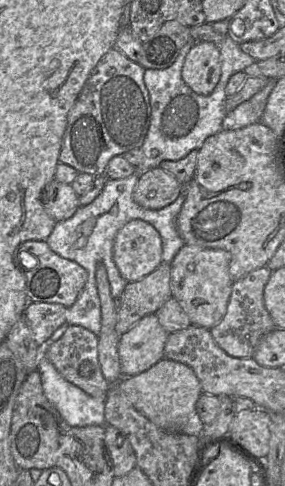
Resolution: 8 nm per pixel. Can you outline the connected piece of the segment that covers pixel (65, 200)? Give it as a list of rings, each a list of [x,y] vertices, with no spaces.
[[[52,180],[42,192],[42,203],[56,221],[71,218],[80,207],[79,197],[72,186]]]

